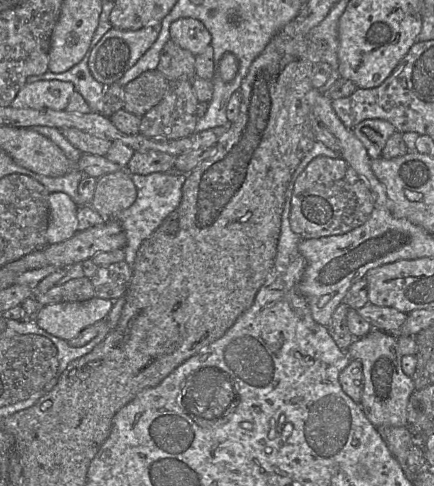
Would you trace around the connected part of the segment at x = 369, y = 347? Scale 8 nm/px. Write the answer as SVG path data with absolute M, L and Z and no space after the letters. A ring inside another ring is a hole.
M372 329L367 335L355 338L345 352L350 359L356 359L362 364L363 390L359 405L372 425L376 428L379 426L407 427L407 404L415 386L412 377L404 374L401 368L402 355L397 339L381 330Z

